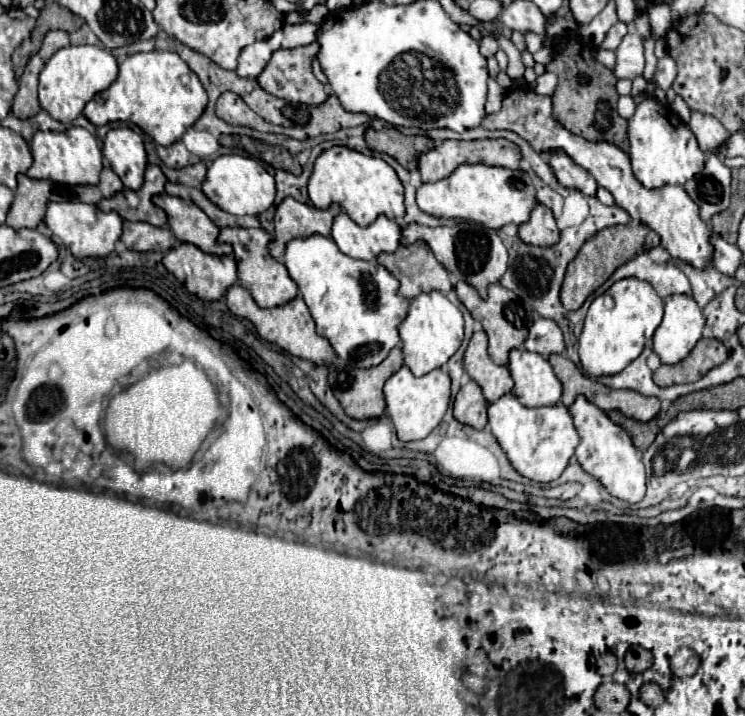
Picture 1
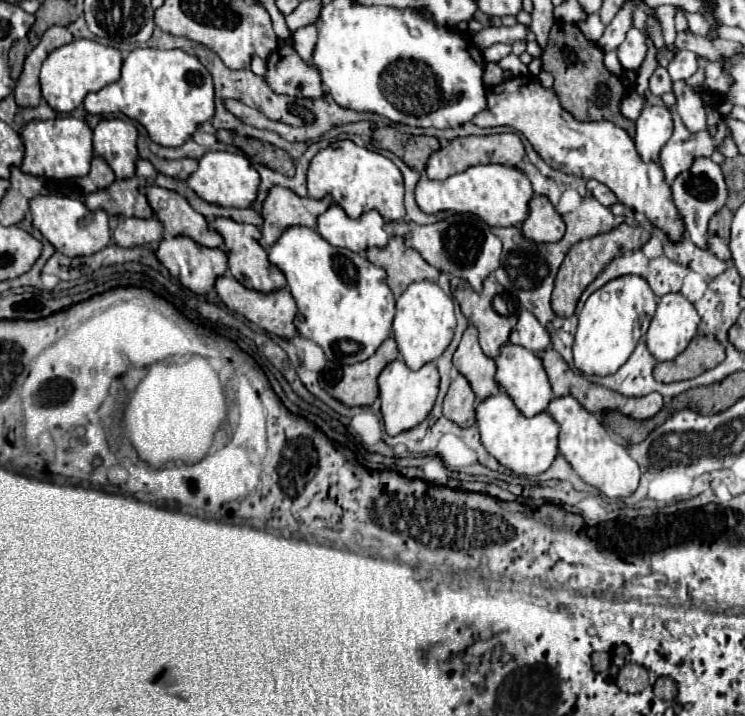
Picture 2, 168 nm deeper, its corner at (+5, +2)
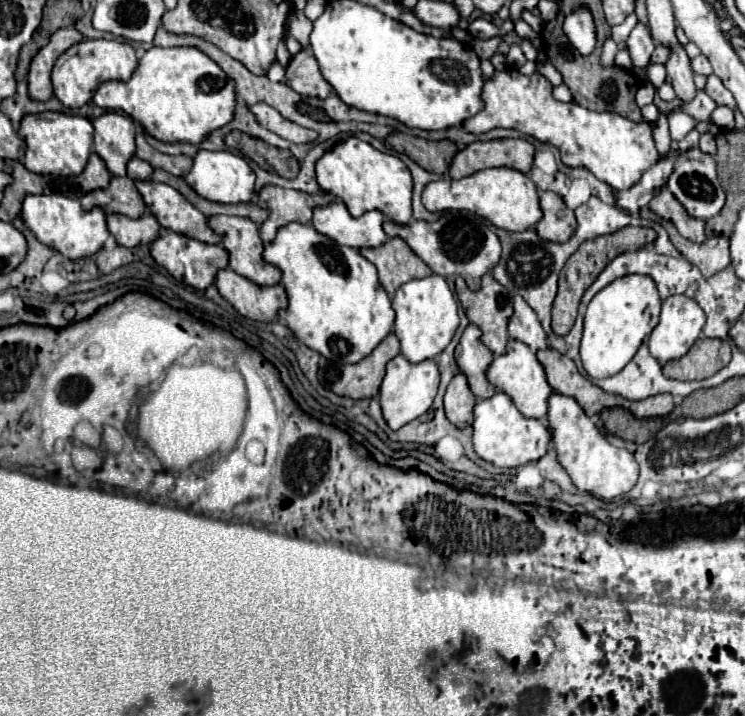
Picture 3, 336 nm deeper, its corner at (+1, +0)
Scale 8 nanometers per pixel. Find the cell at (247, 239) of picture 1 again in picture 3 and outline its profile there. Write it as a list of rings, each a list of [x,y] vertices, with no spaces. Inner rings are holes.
[[[212,215],[212,217],[208,217],[208,225],[222,237],[222,245],[230,253],[230,267],[238,275],[242,275],[242,277],[246,277],[246,279],[250,279],[250,281],[254,281],[258,285],[278,285],[280,283],[282,271],[278,271],[278,267],[274,267],[274,265],[270,265],[270,263],[266,263],[262,259],[264,245],[262,245],[262,239],[260,239],[256,223],[252,223],[246,217]]]

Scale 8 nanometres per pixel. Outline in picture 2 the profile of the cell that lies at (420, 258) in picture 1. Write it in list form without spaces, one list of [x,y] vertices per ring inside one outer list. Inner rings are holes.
[[[392,237],[384,249],[370,247],[366,257],[370,263],[388,273],[386,283],[390,285],[394,297],[400,297],[414,281],[438,281],[440,277],[440,271],[428,265],[416,249],[406,247],[402,237]]]

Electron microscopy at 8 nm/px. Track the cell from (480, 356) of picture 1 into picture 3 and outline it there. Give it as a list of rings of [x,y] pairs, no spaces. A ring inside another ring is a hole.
[[[468,325],[456,345],[456,363],[468,377],[468,385],[476,397],[494,395],[492,385],[486,379],[486,367],[492,363],[492,351],[482,343],[482,331],[476,325]]]

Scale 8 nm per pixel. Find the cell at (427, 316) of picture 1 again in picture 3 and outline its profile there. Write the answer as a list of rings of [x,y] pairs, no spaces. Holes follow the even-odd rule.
[[[428,275],[404,283],[392,297],[392,309],[396,311],[394,333],[402,345],[402,355],[410,363],[420,363],[442,353],[458,329],[458,307],[442,275]]]

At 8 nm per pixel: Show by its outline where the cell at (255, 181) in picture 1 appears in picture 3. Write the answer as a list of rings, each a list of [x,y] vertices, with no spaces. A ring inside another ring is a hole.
[[[200,149],[194,155],[194,163],[190,173],[186,175],[186,183],[204,199],[216,203],[240,203],[250,201],[254,191],[254,171],[244,161],[244,157],[234,155],[230,151],[206,151]]]

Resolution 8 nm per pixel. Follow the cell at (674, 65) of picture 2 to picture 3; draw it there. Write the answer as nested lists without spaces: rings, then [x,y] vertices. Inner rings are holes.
[[[698,55],[696,59],[692,59],[692,69],[694,73],[700,73],[700,75],[712,75],[712,65],[710,61],[704,57],[704,55]]]

